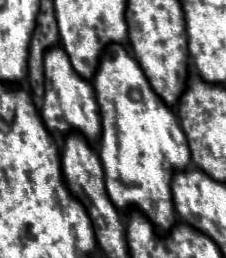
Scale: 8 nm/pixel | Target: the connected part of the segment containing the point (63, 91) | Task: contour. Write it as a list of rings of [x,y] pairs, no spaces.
[[[63,47],[47,49],[43,67],[45,67],[45,105],[41,109],[41,115],[47,129],[53,133],[79,131],[91,143],[95,143],[99,139],[99,105],[95,101],[95,89],[91,89],[91,83],[73,69],[69,55],[65,53]]]

